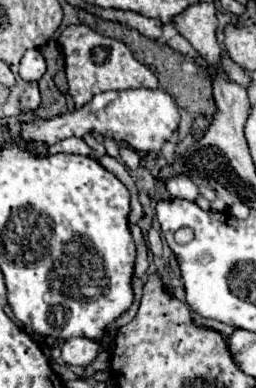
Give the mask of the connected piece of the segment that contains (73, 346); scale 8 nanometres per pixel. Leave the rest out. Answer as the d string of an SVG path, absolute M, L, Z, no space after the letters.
M70 338L62 346L62 360L68 366L90 366L100 352L100 344L88 338Z

